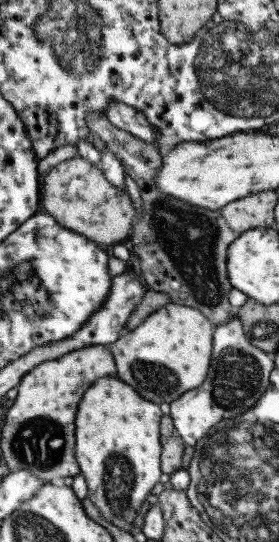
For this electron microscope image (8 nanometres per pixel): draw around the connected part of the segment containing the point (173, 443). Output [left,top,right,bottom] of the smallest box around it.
[159,415,186,474]

